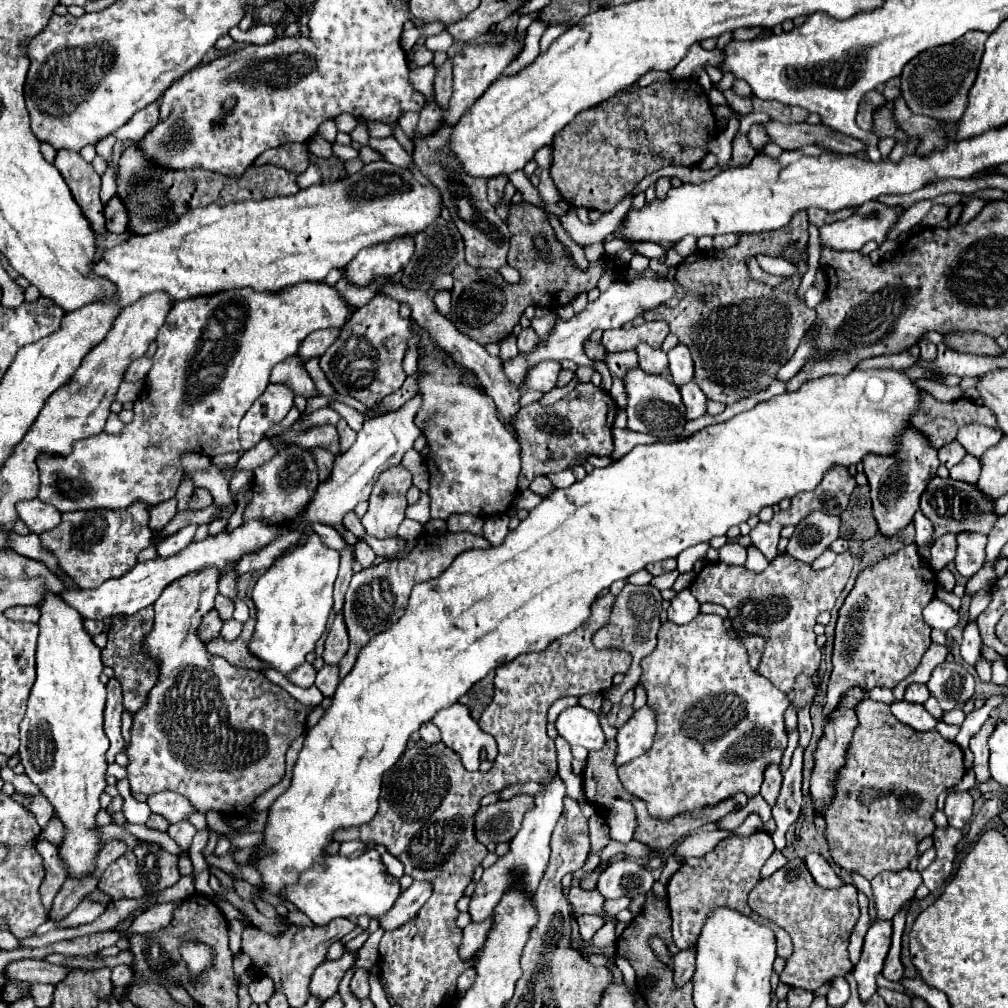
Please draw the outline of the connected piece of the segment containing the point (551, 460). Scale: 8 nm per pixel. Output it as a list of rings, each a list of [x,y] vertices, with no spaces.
[[[590,382],[578,384],[556,404],[542,406],[532,402],[520,408],[514,422],[514,432],[522,446],[522,472],[518,478],[518,490],[526,490],[536,476],[548,476],[552,472],[580,466],[588,456],[612,454],[612,422],[616,414],[618,406],[612,396]]]

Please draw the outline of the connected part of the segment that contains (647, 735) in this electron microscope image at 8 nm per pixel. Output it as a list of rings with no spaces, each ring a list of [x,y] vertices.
[[[648,706],[636,710],[632,718],[616,732],[616,756],[614,764],[622,766],[636,756],[644,754],[652,746],[652,736],[656,734],[656,722],[652,720],[652,710]]]

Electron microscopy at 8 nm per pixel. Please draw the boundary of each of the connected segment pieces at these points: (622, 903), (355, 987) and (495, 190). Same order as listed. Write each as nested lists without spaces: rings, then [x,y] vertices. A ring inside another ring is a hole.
[[[618,898],[618,900],[606,900],[604,902],[604,912],[606,914],[612,914],[612,916],[616,916],[620,910],[624,910],[624,908],[628,908],[628,902],[630,902],[630,898]]]
[[[356,970],[354,976],[352,976],[352,982],[350,982],[350,990],[362,1000],[362,998],[368,998],[370,994],[370,984],[368,984],[368,972],[366,970]]]
[[[494,176],[492,180],[488,180],[488,202],[490,202],[492,206],[496,206],[496,204],[502,200],[506,182],[508,182],[506,176]]]

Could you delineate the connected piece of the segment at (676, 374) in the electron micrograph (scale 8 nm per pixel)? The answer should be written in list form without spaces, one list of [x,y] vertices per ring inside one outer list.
[[[678,344],[668,352],[668,370],[672,374],[672,380],[676,386],[684,386],[694,378],[694,364],[688,348],[684,344]]]

